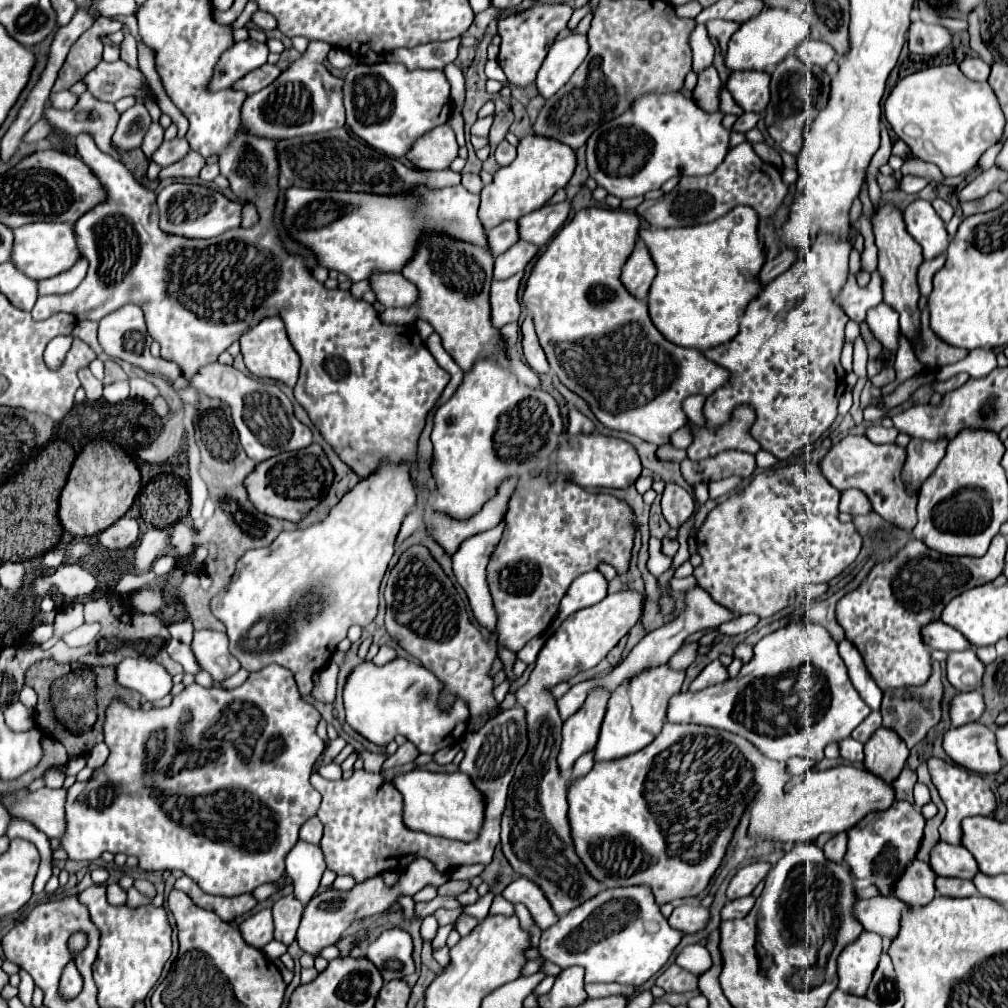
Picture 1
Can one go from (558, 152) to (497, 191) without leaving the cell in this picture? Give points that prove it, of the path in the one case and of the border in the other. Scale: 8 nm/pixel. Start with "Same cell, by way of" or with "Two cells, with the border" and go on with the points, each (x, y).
Same cell, by way of (548, 154), (526, 170)

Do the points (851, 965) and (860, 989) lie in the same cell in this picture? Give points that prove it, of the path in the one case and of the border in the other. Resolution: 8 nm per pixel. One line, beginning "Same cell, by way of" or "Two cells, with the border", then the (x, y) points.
Same cell, by way of (861, 975)

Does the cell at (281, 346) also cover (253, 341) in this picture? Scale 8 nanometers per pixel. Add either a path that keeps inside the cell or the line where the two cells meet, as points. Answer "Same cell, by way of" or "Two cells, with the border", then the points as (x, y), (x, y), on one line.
Same cell, by way of (267, 345)

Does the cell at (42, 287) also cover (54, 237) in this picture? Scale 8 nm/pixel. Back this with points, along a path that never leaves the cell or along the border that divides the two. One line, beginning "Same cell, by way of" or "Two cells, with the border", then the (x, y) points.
Two cells, with the border (38, 280), (50, 279), (51, 277), (55, 277), (55, 275), (60, 275), (62, 272), (71, 270), (71, 267), (74, 267), (82, 258)

